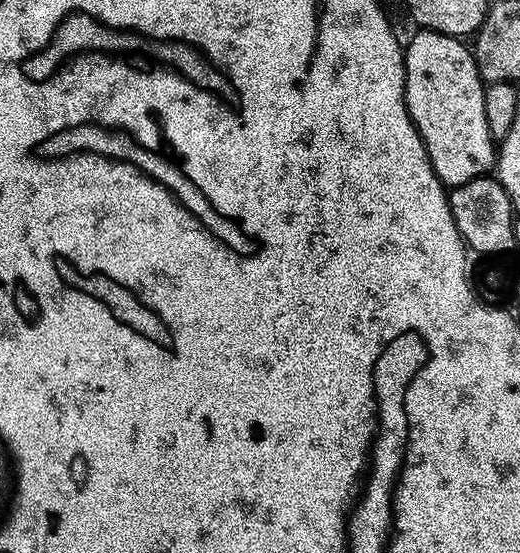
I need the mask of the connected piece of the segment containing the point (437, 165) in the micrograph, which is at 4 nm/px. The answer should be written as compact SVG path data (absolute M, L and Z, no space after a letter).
M436 30L414 31L411 39L406 39L403 55L403 71L407 74L403 95L407 101L407 111L411 122L417 128L427 149L433 172L443 182L444 187L454 188L474 178L484 177L487 170L496 165L497 146L489 132L485 120L485 100L483 99L484 81L479 77L475 56L470 45L453 34L442 34Z

